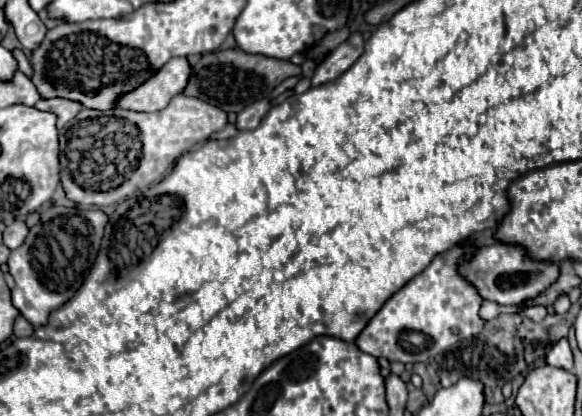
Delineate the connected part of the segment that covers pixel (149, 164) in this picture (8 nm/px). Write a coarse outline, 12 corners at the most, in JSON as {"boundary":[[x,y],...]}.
{"boundary":[[182,93],[160,111],[118,109],[140,129],[136,191],[228,117]]}

